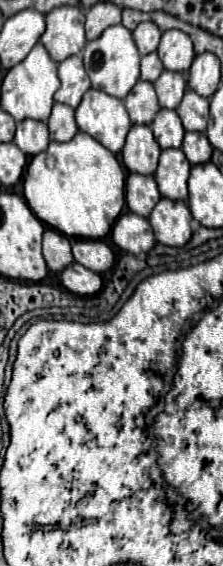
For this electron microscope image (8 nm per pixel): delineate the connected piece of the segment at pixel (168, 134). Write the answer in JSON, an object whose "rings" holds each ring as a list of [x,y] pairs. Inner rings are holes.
{"rings":[[[160,109],[152,121],[152,131],[162,149],[178,149],[182,145],[184,127],[174,109]]]}

